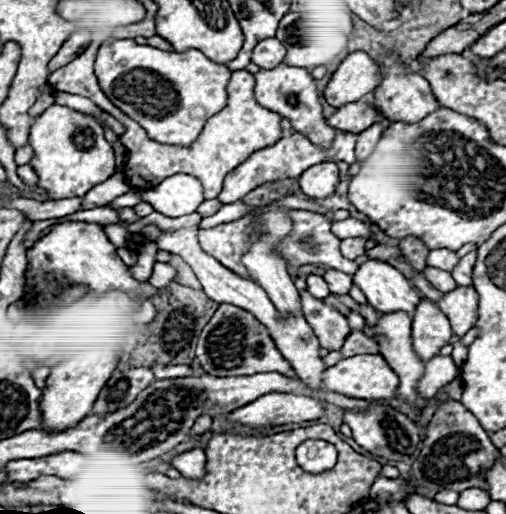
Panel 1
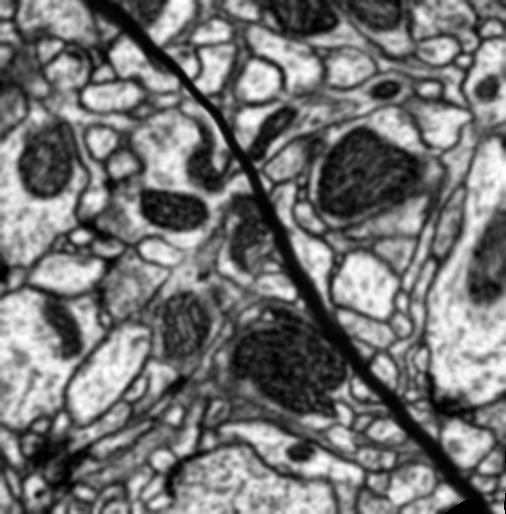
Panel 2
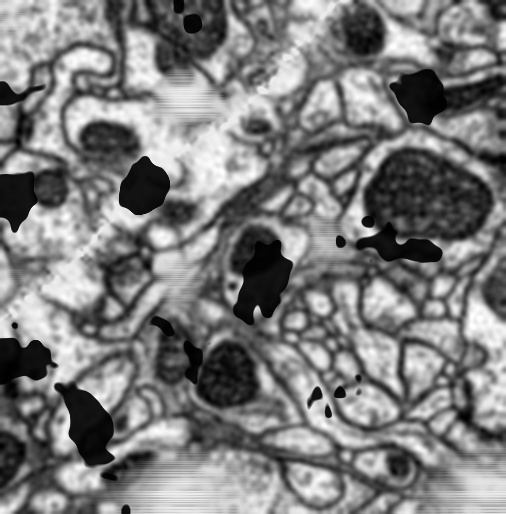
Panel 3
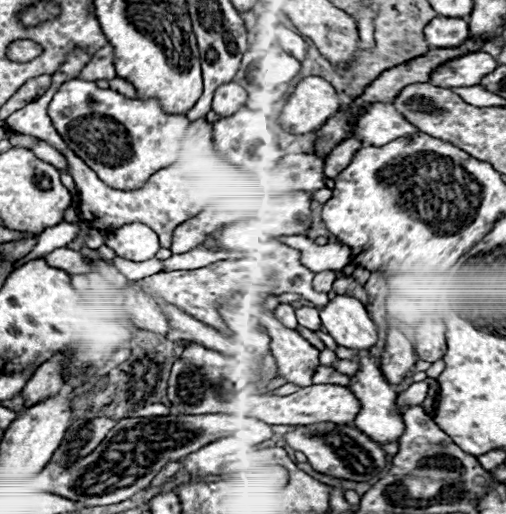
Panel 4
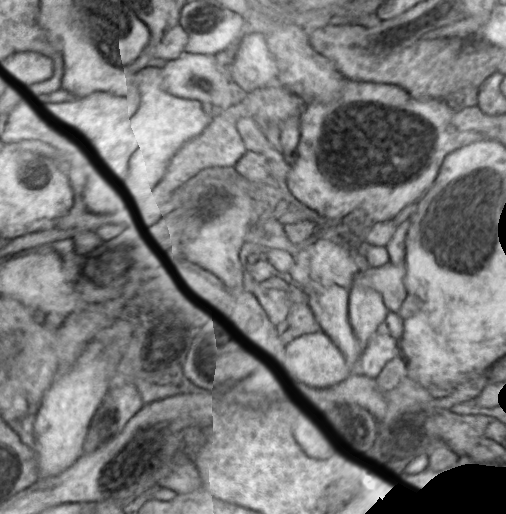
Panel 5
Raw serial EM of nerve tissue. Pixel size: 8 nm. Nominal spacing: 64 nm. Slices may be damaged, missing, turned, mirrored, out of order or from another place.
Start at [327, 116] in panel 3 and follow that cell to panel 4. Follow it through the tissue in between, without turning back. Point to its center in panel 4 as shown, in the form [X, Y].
[313, 102]

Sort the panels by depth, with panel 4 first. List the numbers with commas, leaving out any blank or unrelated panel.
4, 1, 5, 3, 2

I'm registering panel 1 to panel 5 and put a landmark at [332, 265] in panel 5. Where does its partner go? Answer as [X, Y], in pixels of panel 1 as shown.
[393, 287]

